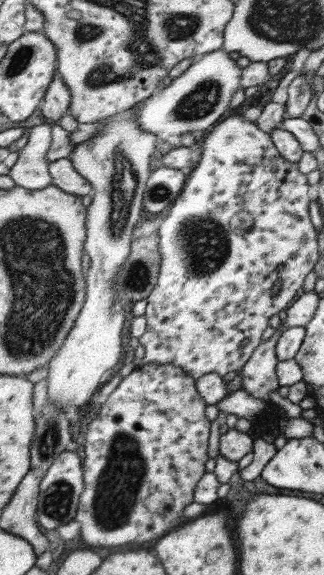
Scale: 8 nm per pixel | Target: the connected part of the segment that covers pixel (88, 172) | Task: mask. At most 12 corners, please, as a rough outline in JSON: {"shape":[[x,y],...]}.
{"shape":[[134,110],[68,156],[86,208],[86,299],[47,363],[78,411],[123,354],[113,283],[131,252],[160,142]]}

